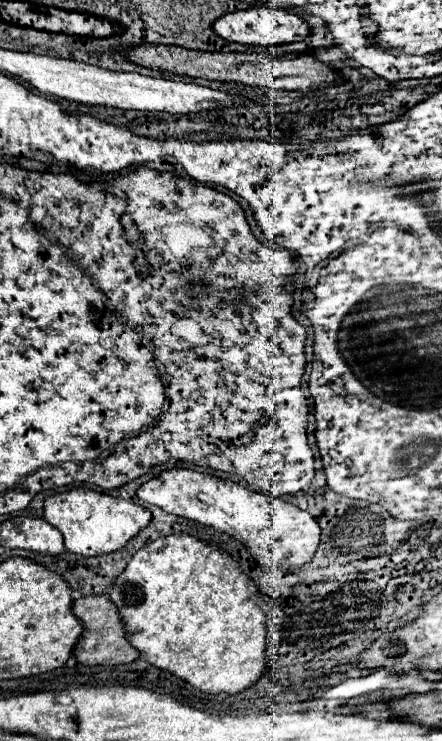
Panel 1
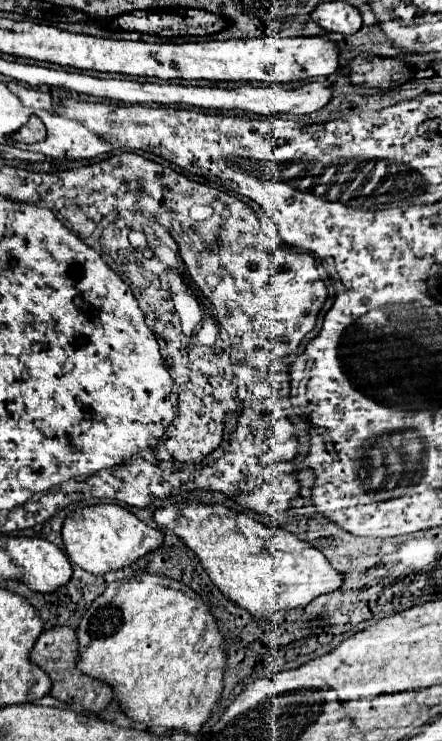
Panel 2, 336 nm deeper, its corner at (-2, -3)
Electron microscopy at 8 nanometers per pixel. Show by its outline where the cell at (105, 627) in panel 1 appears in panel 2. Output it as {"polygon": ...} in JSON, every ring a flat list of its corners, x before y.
{"polygon":[[52,627,52,629,44,631,38,637,38,641,30,653,30,659,50,675,50,679,52,679,50,695,68,705,80,705,84,711,98,713,114,699,114,689,108,683,104,683,96,677,88,677,76,667,78,665,78,639,76,639,74,627]]}

